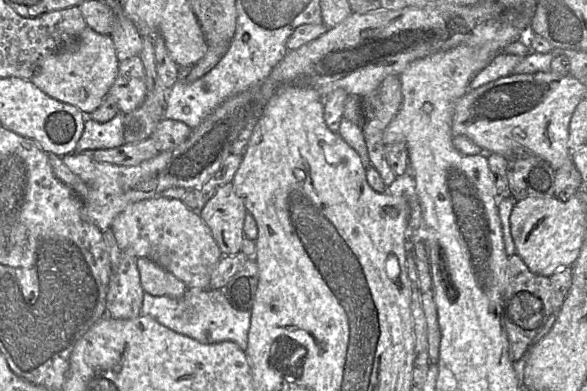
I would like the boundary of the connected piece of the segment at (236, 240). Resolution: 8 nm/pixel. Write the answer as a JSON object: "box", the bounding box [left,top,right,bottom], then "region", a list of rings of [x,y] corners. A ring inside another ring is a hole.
{"box":[199,182,247,256],"region":[[[232,182],[219,187],[199,214],[223,256],[241,252],[247,210],[236,194]]]}

